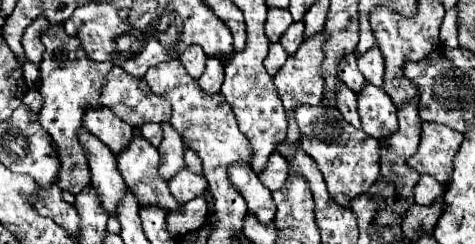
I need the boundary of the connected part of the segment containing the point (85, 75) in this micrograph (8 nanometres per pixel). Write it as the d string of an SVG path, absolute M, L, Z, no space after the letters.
M53 24L43 36L41 42L45 46L45 54L41 60L41 96L43 106L39 110L39 124L51 134L57 144L57 154L61 162L61 172L57 178L57 186L65 192L81 192L91 182L91 170L87 162L87 154L83 144L79 142L79 128L83 126L83 116L91 108L101 108L99 94L103 90L103 82L107 72L115 66L113 62L95 62L87 58L81 42L65 34L63 26Z

